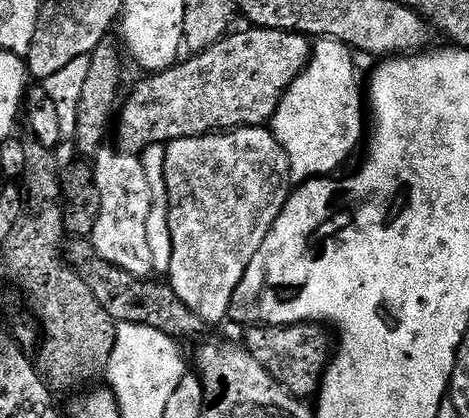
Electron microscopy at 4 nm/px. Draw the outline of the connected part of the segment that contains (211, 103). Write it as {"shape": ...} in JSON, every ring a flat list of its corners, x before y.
{"shape":[[247,29,237,34,229,32,208,50,179,63,178,70,184,74,192,73,192,114,183,110,182,99,173,100,165,137,168,142,271,123,280,107,280,99,293,79,304,73,310,61,309,39,291,30]]}

